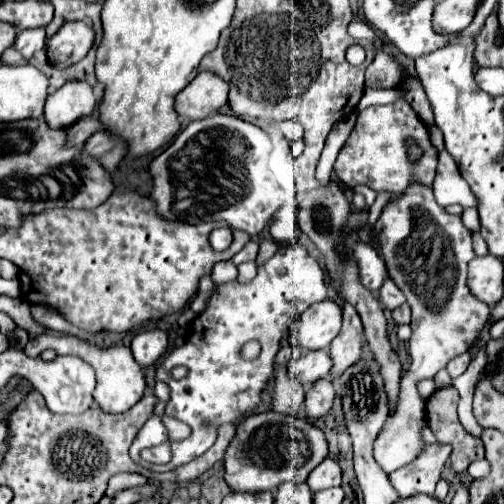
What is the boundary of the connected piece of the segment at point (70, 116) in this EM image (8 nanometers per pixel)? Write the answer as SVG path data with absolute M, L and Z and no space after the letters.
M67 82L45 102L45 118L51 128L69 128L89 116L95 108L95 96L87 82Z

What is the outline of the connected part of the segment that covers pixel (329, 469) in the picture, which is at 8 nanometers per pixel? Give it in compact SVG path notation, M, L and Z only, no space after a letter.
M325 458L307 478L307 484L311 488L311 492L319 492L325 488L333 488L333 486L341 486L341 468L335 460Z

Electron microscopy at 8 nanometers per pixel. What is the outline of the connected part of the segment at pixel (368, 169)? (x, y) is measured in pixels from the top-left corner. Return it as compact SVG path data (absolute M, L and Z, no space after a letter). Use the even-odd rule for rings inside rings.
M405 100L385 106L369 106L361 110L357 114L357 124L349 140L341 148L335 162L337 178L345 186L353 188L357 184L367 184L377 192L387 190L393 196L403 192L411 184L411 180L417 180L417 184L431 186L435 170L437 170L437 150L429 140L428 127L419 120L411 104ZM409 140L413 140L421 150L421 156L415 162L409 160Z

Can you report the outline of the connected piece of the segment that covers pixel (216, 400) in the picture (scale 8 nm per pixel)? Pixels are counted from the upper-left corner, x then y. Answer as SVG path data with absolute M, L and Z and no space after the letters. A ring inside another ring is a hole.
M283 242L279 244L277 254L257 268L257 276L251 282L241 284L239 280L233 280L231 284L217 284L207 298L205 310L193 320L193 330L189 332L187 342L161 358L155 370L155 380L165 382L171 390L165 416L185 422L191 428L191 434L183 440L171 440L161 418L149 418L131 444L133 462L155 472L173 470L207 452L213 446L221 424L237 424L245 414L251 414L261 404L261 392L273 378L275 356L289 324L313 302L325 298L327 288L323 278L321 266L305 248ZM249 340L261 342L261 354L253 360L245 360L241 354L241 348ZM175 366L185 366L189 374L183 380L173 380L169 370ZM203 424L207 424L207 428ZM163 442L171 444L171 462L157 466L141 458L141 450Z

